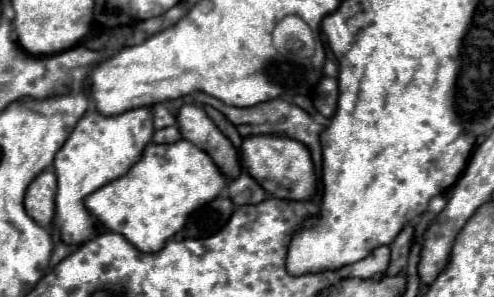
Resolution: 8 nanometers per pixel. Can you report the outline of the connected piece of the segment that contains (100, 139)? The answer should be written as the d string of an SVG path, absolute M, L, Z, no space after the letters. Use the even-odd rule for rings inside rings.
M150 107L130 109L120 115L102 115L92 111L78 121L72 135L54 159L54 169L58 177L54 223L64 243L82 245L96 235L96 227L92 215L88 215L88 209L84 207L84 199L92 191L100 189L104 183L110 183L112 179L126 175L130 167L140 159L144 147L152 141L152 135L154 123Z

